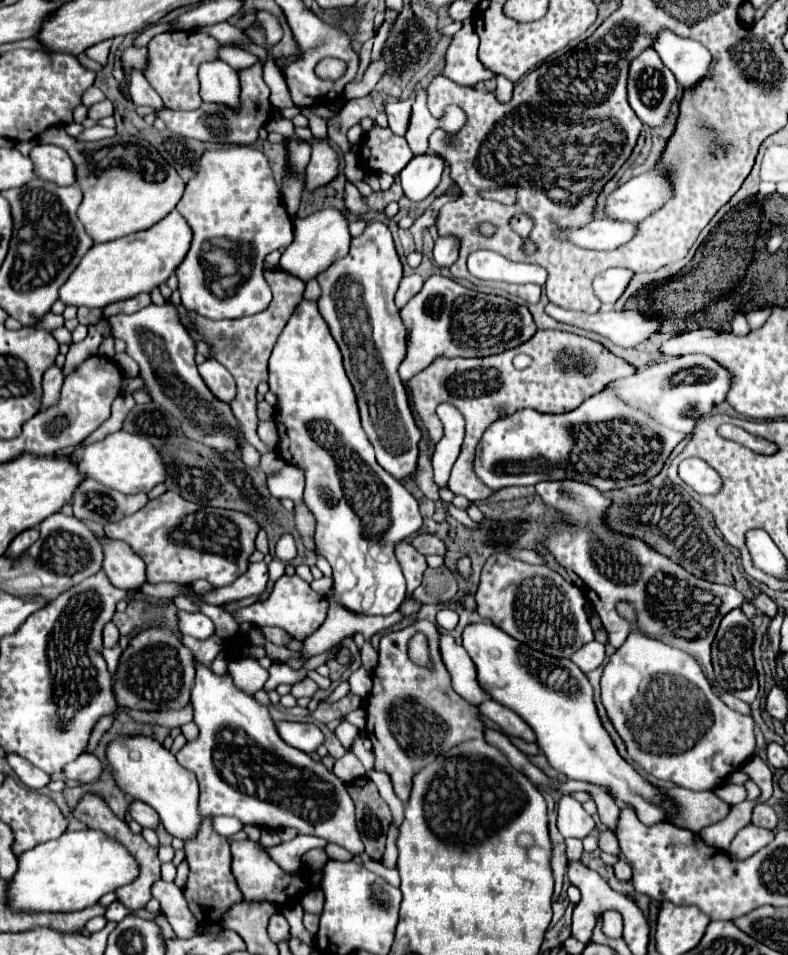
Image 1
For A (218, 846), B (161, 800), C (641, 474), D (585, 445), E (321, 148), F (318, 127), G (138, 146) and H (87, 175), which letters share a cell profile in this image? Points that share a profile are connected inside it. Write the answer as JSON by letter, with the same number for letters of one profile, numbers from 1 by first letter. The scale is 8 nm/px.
{"A":1,"B":2,"C":3,"D":3,"E":4,"F":5,"G":6,"H":6}

